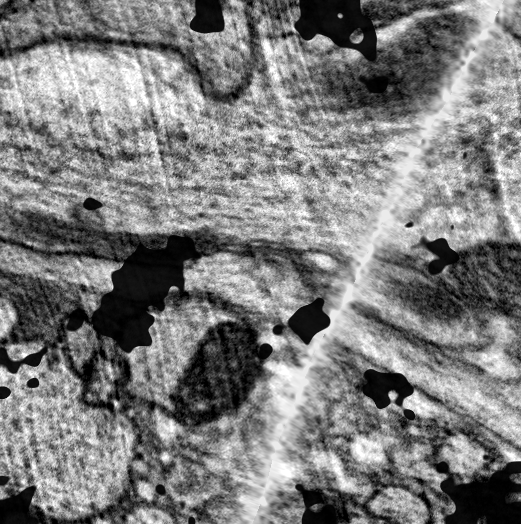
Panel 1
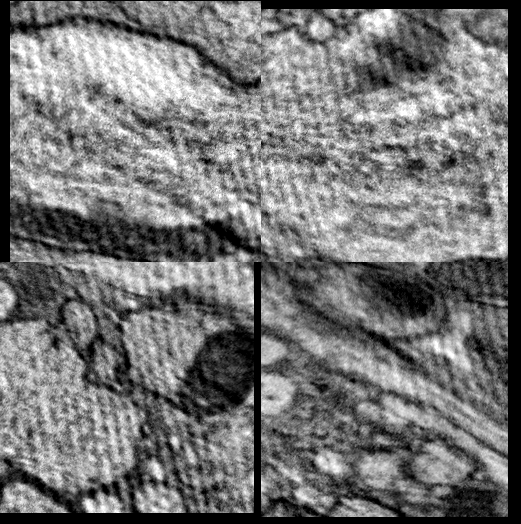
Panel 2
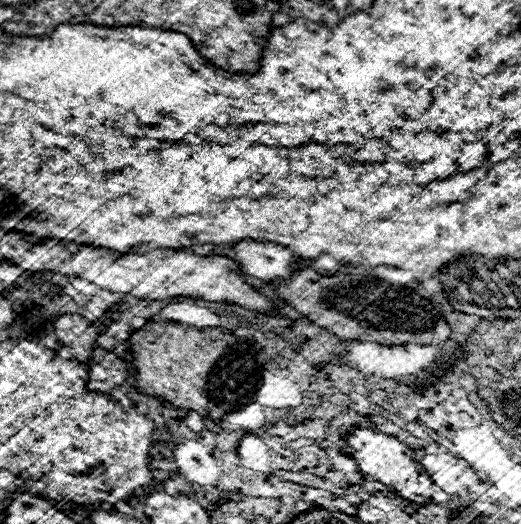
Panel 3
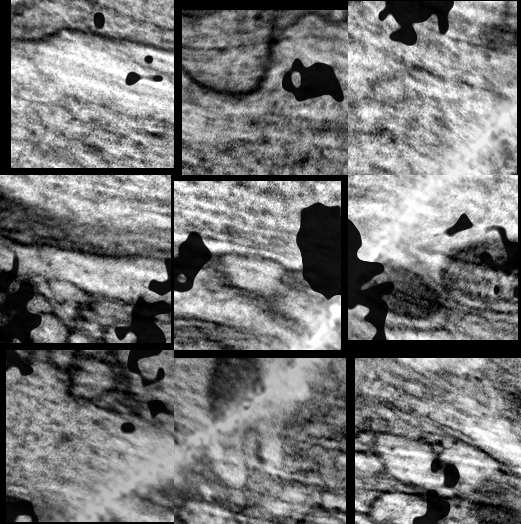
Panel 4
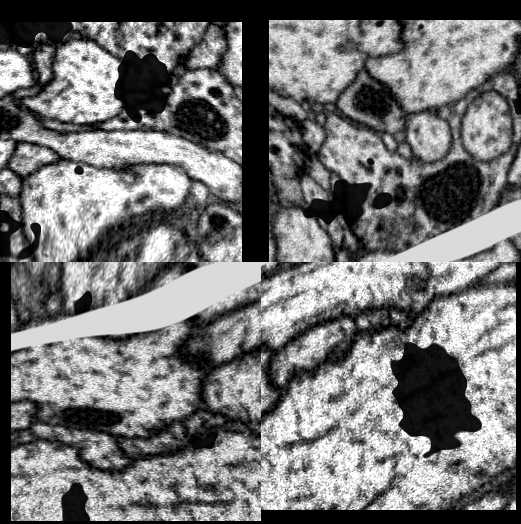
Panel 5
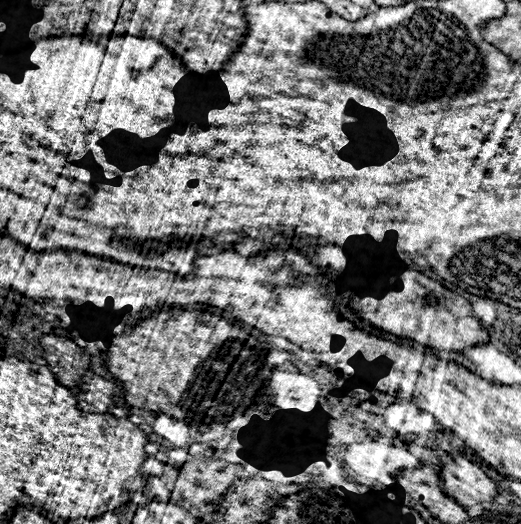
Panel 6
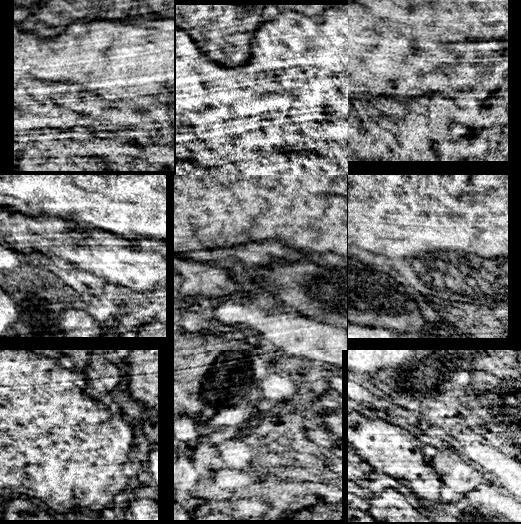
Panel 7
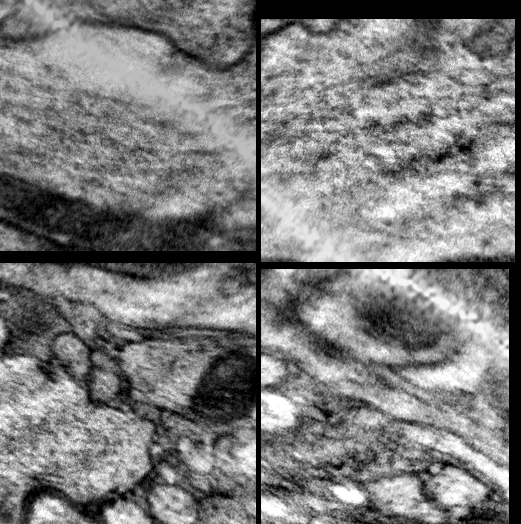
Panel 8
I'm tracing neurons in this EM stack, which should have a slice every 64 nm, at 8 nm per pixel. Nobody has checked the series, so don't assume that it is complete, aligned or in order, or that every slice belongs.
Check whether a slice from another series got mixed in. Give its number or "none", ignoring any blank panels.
5

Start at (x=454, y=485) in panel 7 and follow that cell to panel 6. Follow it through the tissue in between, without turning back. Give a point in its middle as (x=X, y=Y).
(x=466, y=484)

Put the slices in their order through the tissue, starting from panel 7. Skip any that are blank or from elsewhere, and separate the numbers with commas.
7, 3, 4, 8, 2, 1, 6

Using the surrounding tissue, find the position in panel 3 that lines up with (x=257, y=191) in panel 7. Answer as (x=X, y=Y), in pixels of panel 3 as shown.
(x=250, y=193)

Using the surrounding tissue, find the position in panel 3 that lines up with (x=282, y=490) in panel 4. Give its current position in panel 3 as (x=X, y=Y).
(x=267, y=485)

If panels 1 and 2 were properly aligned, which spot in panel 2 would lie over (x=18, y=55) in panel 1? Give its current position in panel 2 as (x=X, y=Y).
(x=43, y=33)

